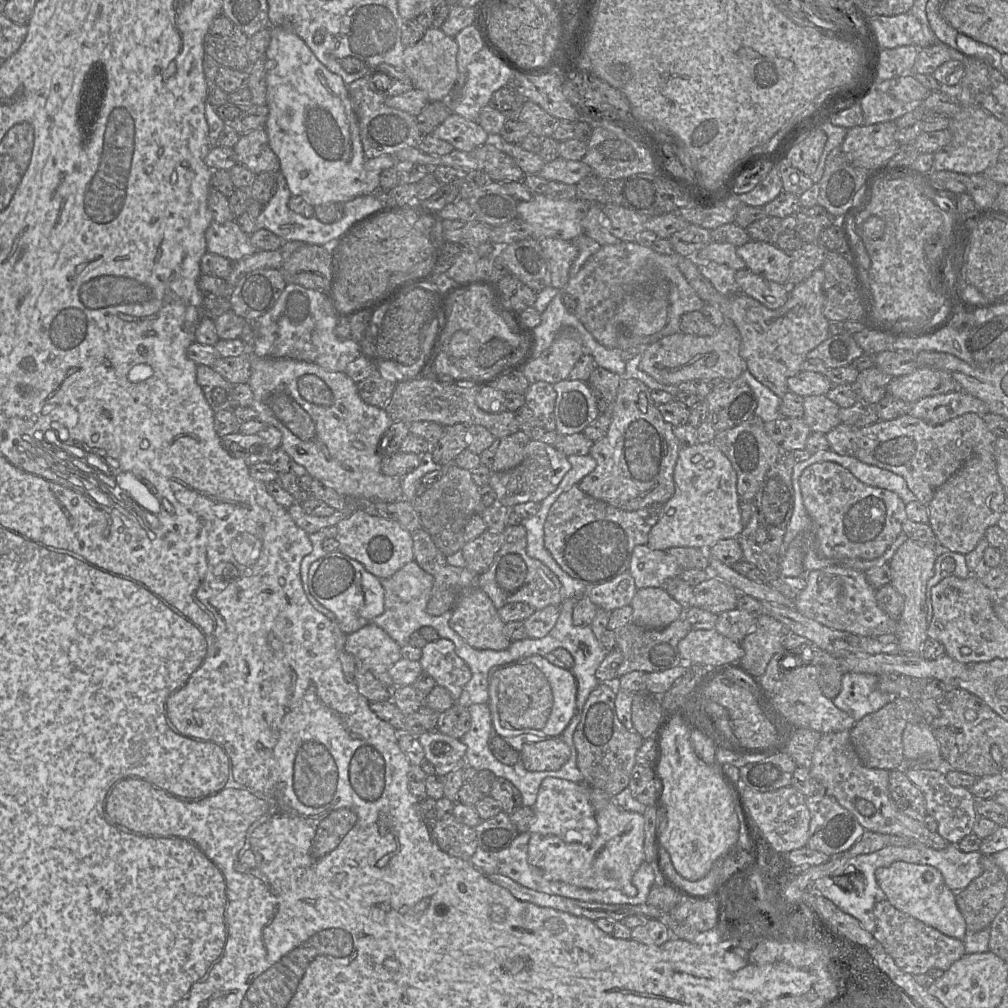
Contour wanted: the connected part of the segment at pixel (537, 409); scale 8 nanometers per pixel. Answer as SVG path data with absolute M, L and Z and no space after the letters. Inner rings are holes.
M538 381L529 385L525 393L525 402L534 414L536 426L547 431L556 431L555 401L556 392L552 384Z

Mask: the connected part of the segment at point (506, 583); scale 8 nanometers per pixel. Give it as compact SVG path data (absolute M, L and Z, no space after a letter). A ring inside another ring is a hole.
M507 526L503 534L503 545L495 555L489 569L477 577L477 587L488 595L498 610L507 604L516 602L525 603L535 611L551 605L561 606L562 585L547 566L528 556L524 526Z

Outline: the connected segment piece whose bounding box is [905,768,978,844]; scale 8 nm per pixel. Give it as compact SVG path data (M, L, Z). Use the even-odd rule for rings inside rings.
M907 768L906 776L922 791L927 814L937 822L937 832L950 844L957 844L963 837L972 833L977 819L975 797L969 788L955 787L948 783L945 770Z

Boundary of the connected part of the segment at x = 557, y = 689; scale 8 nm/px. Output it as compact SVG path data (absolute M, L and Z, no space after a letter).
M540 655L519 659L505 666L535 665L547 678L553 695L553 706L542 729L547 736L560 736L576 713L577 683L569 668L559 668Z

